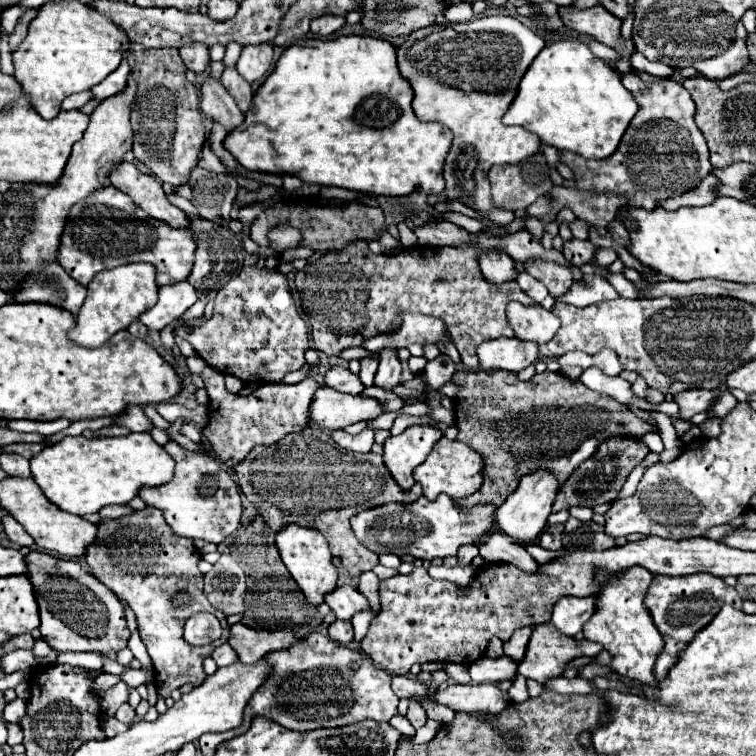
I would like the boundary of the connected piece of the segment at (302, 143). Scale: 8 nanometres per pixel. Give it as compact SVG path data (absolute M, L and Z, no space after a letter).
M340 36L336 39L302 39L297 44L288 46L282 56L276 62L276 68L272 74L266 78L266 82L258 88L252 108L246 112L244 122L238 126L242 130L234 130L226 136L224 148L240 162L250 172L266 172L266 174L292 174L298 176L302 182L308 184L320 184L320 186L338 186L346 190L356 190L364 194L376 194L376 196L408 196L416 190L422 190L426 194L440 194L444 190L444 180L442 180L442 164L444 158L450 150L452 144L452 132L438 124L438 122L420 122L414 112L412 112L412 88L398 76L398 66L396 66L396 48L390 42L378 40L371 36Z

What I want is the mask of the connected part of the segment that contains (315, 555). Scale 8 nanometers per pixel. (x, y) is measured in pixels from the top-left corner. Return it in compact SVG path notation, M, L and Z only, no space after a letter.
M286 524L286 526L282 526L280 532L276 532L276 548L280 552L280 560L284 562L284 566L288 568L290 576L296 580L300 590L304 592L306 600L314 606L320 604L322 596L332 592L332 588L336 586L336 580L338 580L336 568L330 562L332 554L330 554L328 540L324 538L324 534L320 530L314 530L314 528L302 528L298 524Z

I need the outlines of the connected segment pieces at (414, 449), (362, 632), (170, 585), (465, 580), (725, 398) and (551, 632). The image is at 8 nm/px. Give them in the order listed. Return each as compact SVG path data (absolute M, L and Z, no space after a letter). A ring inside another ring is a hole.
M410 426L400 436L390 436L384 442L384 466L400 490L412 488L412 470L426 460L440 438L442 432L436 426Z
M371 609L358 612L353 616L351 624L354 630L354 640L360 642L366 636L370 621L374 616L376 613Z
M152 506L136 510L128 516L120 516L116 520L100 520L96 538L98 540L86 548L88 566L92 574L104 582L118 598L126 600L136 614L138 634L156 670L158 694L168 698L172 690L182 688L186 682L194 686L202 684L206 678L202 660L212 652L214 646L194 648L182 638L184 620L198 610L210 608L210 602L202 592L202 574L198 572L200 552L196 550L194 540L174 536L162 512ZM178 590L188 590L194 596L194 604L184 606L182 610L168 610L168 594Z
M456 564L456 566L430 566L428 574L432 578L440 578L440 580L450 580L460 588L466 588L466 584L470 584L470 576L474 576L474 566L472 564Z
M720 392L718 394L718 400L712 404L712 414L716 418L724 418L736 404L738 402L736 402L736 398L730 392Z
M544 622L544 624L538 624L532 628L532 636L530 636L530 642L528 642L528 648L526 648L526 654L524 658L518 662L518 674L522 674L524 678L532 678L536 682L540 680L548 680L548 678L554 678L554 676L560 676L564 672L564 666L578 658L578 656L598 656L602 650L600 644L596 642L590 642L590 640L576 640L576 638L570 638L562 632L558 632L558 628L554 628L552 622Z

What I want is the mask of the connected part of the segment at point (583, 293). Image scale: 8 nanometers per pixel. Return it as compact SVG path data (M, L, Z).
M584 274L580 280L572 282L566 294L556 296L558 302L566 302L572 306L586 306L614 298L618 298L618 292L598 274Z

